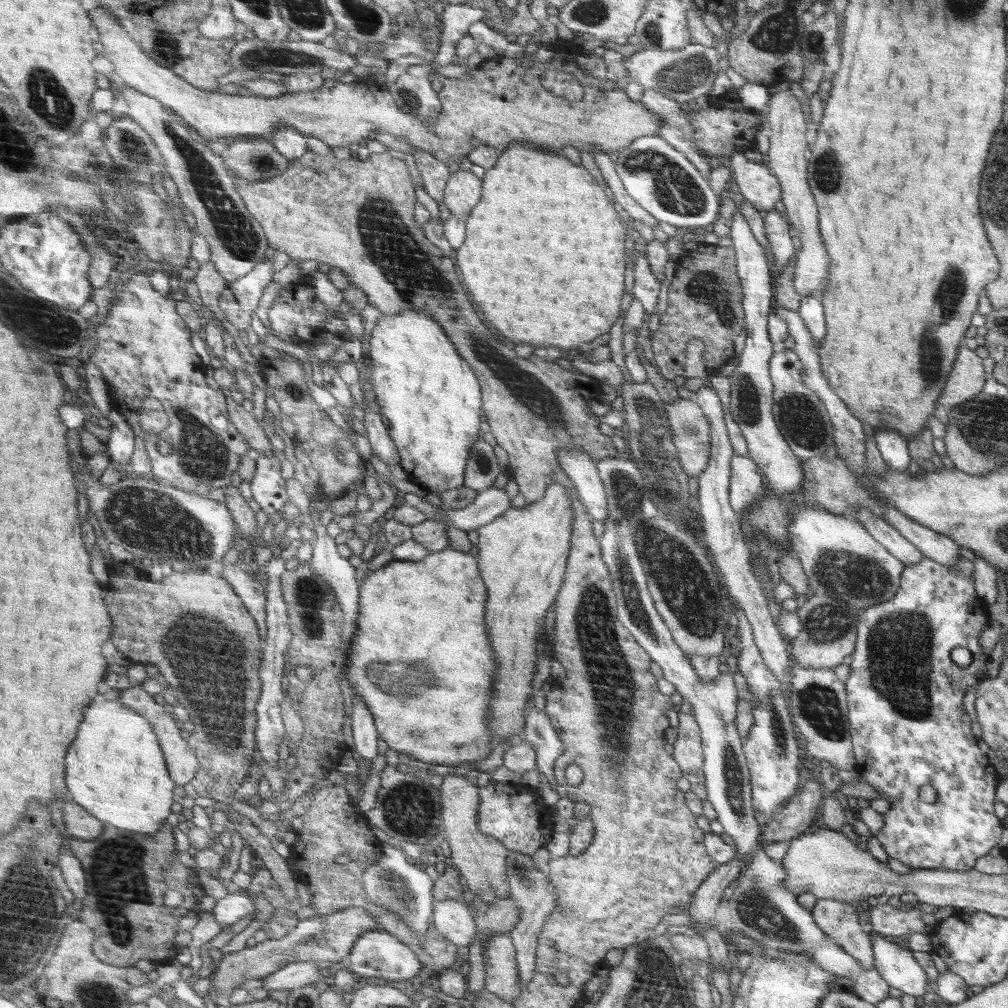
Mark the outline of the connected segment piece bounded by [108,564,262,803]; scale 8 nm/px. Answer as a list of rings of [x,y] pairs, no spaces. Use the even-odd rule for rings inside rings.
[[[128,564],[112,566],[110,574],[112,588],[108,594],[112,600],[108,602],[114,622],[118,622],[114,624],[114,640],[120,653],[147,667],[160,668],[166,676],[167,687],[171,687],[176,696],[180,694],[180,697],[192,700],[182,704],[188,708],[198,726],[196,734],[190,735],[190,739],[200,756],[203,770],[191,784],[201,796],[212,796],[225,803],[233,801],[236,788],[246,778],[252,752],[256,748],[254,730],[257,730],[258,670],[262,656],[256,619],[236,598],[234,586],[224,578],[214,578],[208,570],[184,574],[176,572],[164,582],[154,582]],[[196,596],[202,596],[200,606]],[[234,606],[240,620],[234,620]],[[166,626],[174,626],[182,644],[190,646],[166,646]]]

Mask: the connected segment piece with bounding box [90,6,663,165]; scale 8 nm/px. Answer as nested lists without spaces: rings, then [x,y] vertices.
[[[98,6],[90,10],[100,28],[99,42],[102,55],[115,67],[115,74],[127,85],[161,100],[175,110],[183,120],[209,141],[225,137],[245,136],[270,138],[279,124],[287,124],[300,134],[313,134],[329,147],[363,144],[378,131],[388,131],[400,141],[429,152],[444,164],[460,164],[473,149],[486,145],[504,150],[512,141],[528,146],[561,152],[564,146],[584,150],[617,153],[622,147],[643,136],[659,135],[663,120],[648,110],[641,101],[632,101],[625,89],[616,85],[616,79],[600,79],[584,73],[576,58],[588,51],[578,42],[556,42],[552,61],[547,65],[563,65],[583,88],[583,97],[568,101],[546,90],[539,81],[545,67],[541,63],[529,69],[520,66],[520,60],[492,58],[483,60],[475,70],[461,78],[444,78],[440,94],[442,113],[437,120],[417,120],[412,112],[397,106],[388,88],[375,81],[342,83],[337,74],[325,79],[324,85],[310,92],[284,93],[278,98],[266,95],[221,94],[197,87],[179,74],[166,69],[148,56],[145,48],[132,40],[130,32],[122,28],[118,16],[110,8]]]

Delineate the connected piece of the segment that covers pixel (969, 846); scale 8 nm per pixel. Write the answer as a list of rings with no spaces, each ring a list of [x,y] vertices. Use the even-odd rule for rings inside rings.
[[[959,555],[959,560],[957,560],[953,566],[943,566],[943,564],[926,556],[923,557],[923,560],[917,562],[916,564],[909,564],[906,567],[906,570],[902,573],[901,588],[897,590],[897,594],[895,594],[895,597],[892,598],[892,600],[886,602],[886,604],[883,602],[882,604],[876,604],[860,610],[859,624],[857,625],[857,652],[851,654],[851,658],[848,660],[851,671],[848,680],[846,680],[845,683],[845,690],[847,693],[847,717],[849,718],[853,753],[857,764],[855,771],[858,772],[862,780],[866,781],[882,798],[885,798],[888,802],[890,802],[890,809],[888,812],[883,814],[884,826],[878,832],[877,838],[890,857],[900,860],[902,864],[906,864],[906,866],[910,867],[911,869],[946,869],[962,872],[974,870],[974,866],[977,865],[979,858],[985,857],[995,848],[1002,847],[1002,841],[1007,838],[1006,836],[1002,836],[1006,830],[1006,822],[1003,821],[1002,814],[998,814],[998,786],[1002,786],[1003,780],[999,777],[997,767],[994,766],[994,758],[987,757],[986,750],[982,750],[983,738],[978,738],[978,734],[974,734],[974,718],[970,718],[970,710],[966,710],[966,694],[970,694],[970,690],[974,690],[975,686],[978,687],[984,680],[986,680],[986,670],[990,670],[990,655],[986,657],[986,650],[982,650],[982,630],[986,630],[986,622],[991,621],[990,614],[987,613],[989,604],[976,596],[974,571],[975,564],[968,559],[962,558],[961,555]],[[957,646],[967,648],[972,654],[972,662],[968,666],[964,666],[964,668],[956,665],[956,663],[954,663],[950,657],[950,652],[952,652],[952,650],[954,650],[954,648]],[[924,784],[930,784],[930,786],[936,790],[938,797],[936,798],[935,803],[926,803],[922,801],[920,797],[918,797],[919,789],[921,786],[924,786]]]

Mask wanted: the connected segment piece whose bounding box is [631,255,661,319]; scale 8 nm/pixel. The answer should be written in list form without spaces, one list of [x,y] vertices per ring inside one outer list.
[[[640,255],[635,260],[634,276],[635,281],[631,292],[643,304],[647,319],[650,315],[655,314],[661,282],[654,276],[648,259],[644,255]]]

